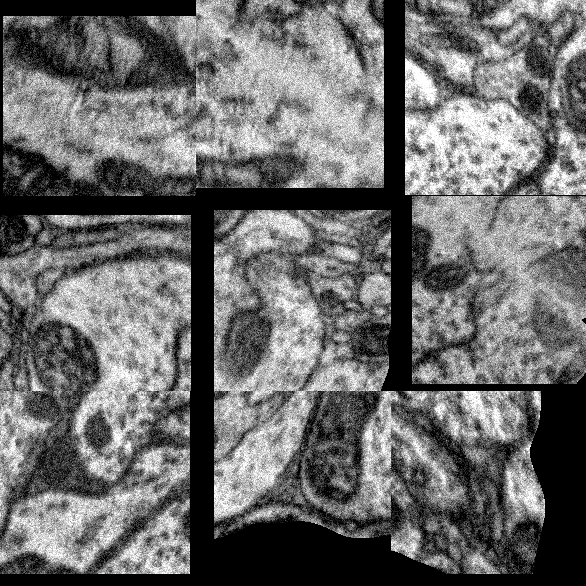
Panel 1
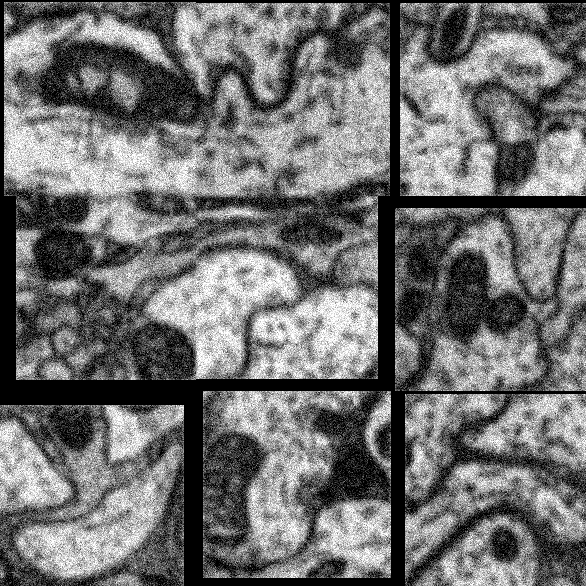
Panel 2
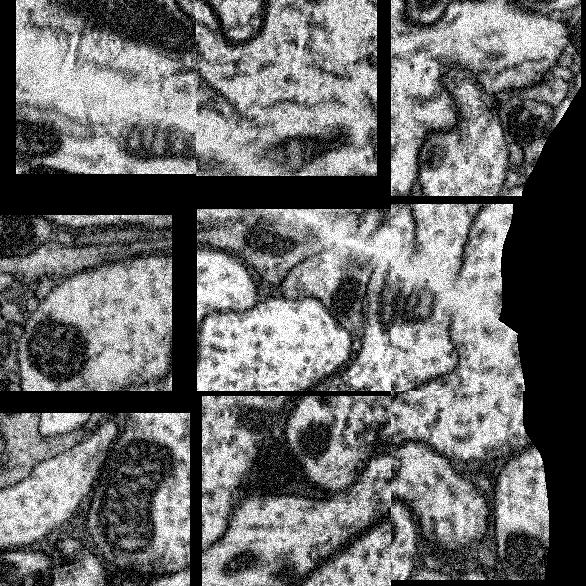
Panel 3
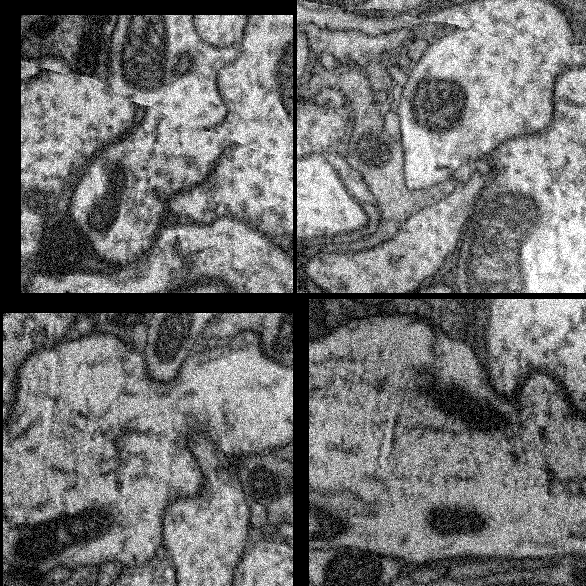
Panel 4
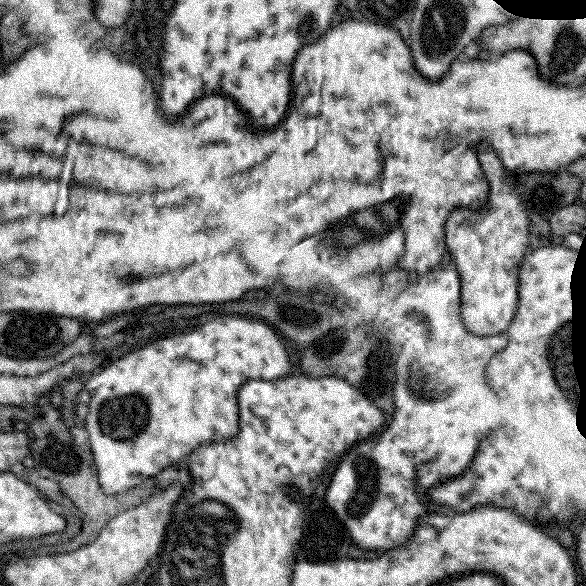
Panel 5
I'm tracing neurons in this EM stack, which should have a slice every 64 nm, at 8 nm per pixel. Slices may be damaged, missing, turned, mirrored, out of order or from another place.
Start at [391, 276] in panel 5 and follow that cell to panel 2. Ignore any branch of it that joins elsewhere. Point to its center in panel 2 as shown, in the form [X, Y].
[444, 232]

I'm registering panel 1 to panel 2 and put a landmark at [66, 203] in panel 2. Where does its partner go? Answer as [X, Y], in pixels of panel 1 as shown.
[26, 175]

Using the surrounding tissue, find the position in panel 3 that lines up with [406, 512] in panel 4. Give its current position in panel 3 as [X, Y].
[104, 131]

